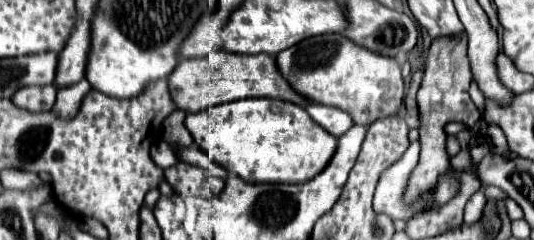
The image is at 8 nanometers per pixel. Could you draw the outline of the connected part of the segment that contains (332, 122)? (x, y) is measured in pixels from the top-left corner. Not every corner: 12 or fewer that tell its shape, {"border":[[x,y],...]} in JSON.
{"border":[[309,102],[305,110],[329,134],[341,136],[353,120],[341,108]]}

